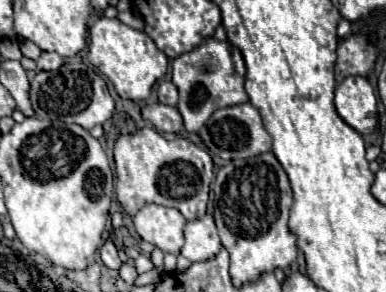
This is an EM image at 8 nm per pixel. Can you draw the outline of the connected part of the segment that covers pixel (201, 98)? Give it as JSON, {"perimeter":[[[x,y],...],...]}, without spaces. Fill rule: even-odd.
{"perimeter":[[[209,36],[203,40],[203,44],[199,44],[199,48],[193,48],[191,52],[185,52],[173,60],[173,84],[179,90],[177,108],[183,116],[187,132],[199,132],[209,116],[219,108],[249,102],[249,96],[243,88],[245,62],[239,48],[235,48],[229,40],[221,42],[215,36]]]}

